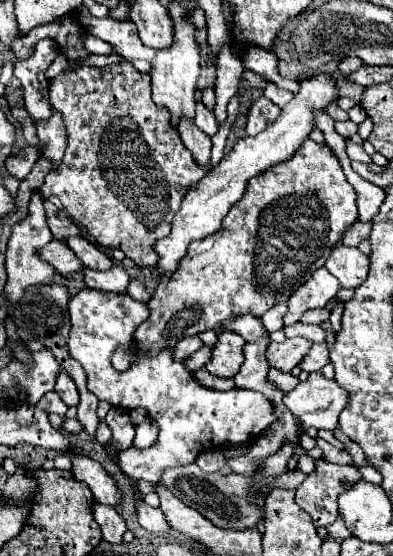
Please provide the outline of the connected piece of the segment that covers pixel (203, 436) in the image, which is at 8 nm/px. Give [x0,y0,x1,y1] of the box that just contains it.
[67,288,275,484]

